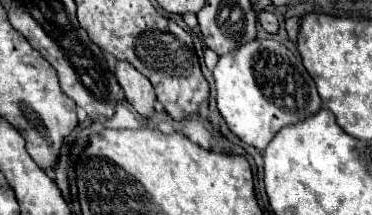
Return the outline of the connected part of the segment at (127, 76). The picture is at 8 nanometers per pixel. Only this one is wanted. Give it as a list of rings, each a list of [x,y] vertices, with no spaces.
[[[116,61],[116,71],[114,71],[120,87],[126,93],[128,103],[142,115],[150,115],[154,111],[154,89],[150,81],[138,73],[128,61]]]

